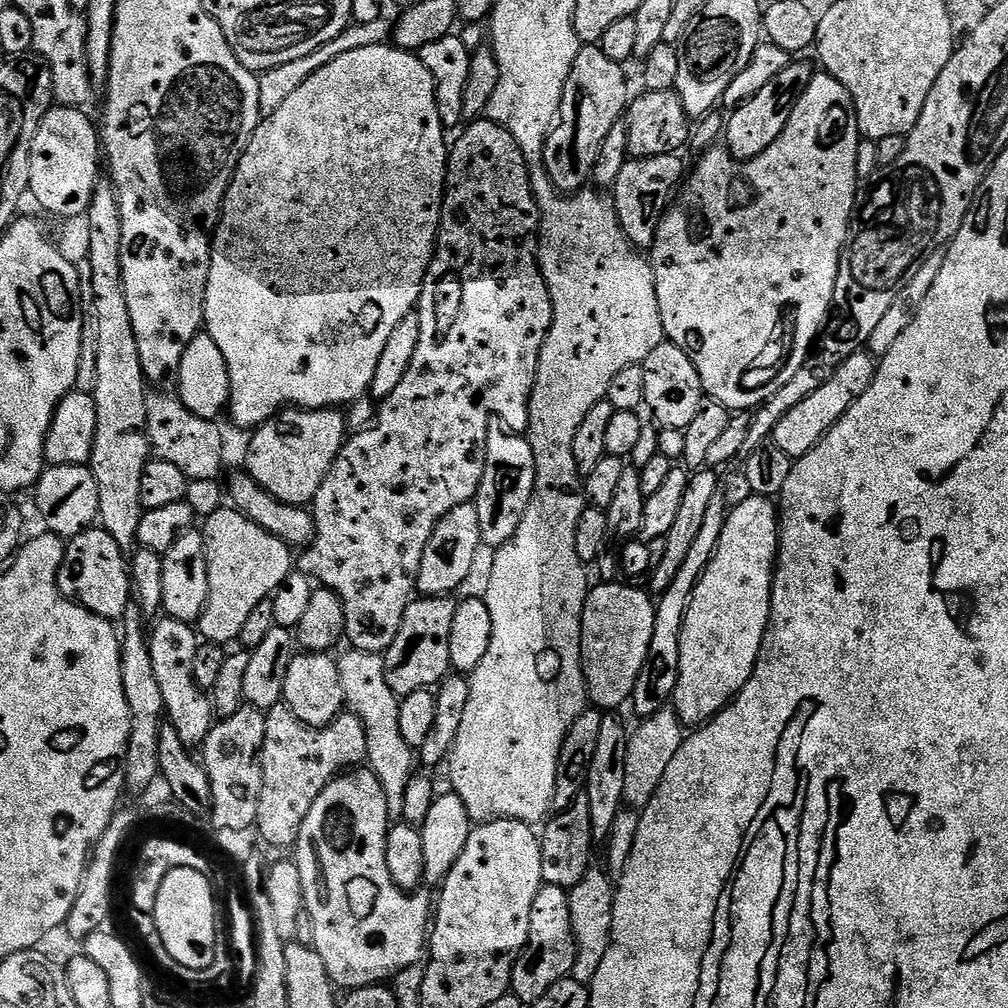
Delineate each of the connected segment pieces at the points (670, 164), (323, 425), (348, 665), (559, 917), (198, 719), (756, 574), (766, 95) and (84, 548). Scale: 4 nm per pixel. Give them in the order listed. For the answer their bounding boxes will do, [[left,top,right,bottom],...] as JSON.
[[611,154,686,250],[248,407,346,506],[338,650,416,822],[511,884,576,1006],[147,618,214,746],[674,496,780,726],[726,58,818,160],[58,526,134,622]]

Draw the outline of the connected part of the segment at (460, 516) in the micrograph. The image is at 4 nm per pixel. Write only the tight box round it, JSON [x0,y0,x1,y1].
[416,503,482,596]

